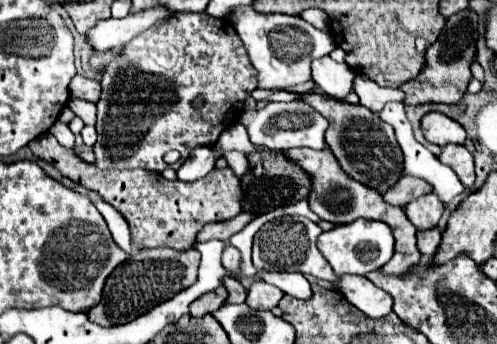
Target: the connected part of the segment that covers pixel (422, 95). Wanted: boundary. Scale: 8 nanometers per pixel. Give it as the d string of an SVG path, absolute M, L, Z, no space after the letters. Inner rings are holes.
M473 9L459 11L447 19L439 39L427 49L427 65L417 79L411 79L401 89L405 91L405 103L459 103L471 81L471 63L477 59L477 25L479 15ZM467 68L467 70L461 70Z

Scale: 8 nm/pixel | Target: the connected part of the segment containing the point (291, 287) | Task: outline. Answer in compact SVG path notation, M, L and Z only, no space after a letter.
M263 273L263 281L279 287L285 295L291 295L295 299L311 299L311 283L301 273Z

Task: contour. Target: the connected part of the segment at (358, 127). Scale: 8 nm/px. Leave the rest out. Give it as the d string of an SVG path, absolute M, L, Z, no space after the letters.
M295 93L295 95L301 97L301 101L311 105L315 111L319 111L329 121L329 129L325 133L327 145L333 151L333 155L337 157L341 169L351 179L355 179L367 187L375 187L379 193L387 191L393 183L397 183L397 179L403 175L403 171L401 171L403 153L397 147L391 125L381 121L377 113L369 111L363 105L351 105L351 103L327 97L325 93L307 93L307 95Z

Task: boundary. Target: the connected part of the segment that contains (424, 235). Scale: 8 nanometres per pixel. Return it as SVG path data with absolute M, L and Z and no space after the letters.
M427 229L427 231L417 233L417 247L425 257L433 257L439 241L441 241L441 231L437 229Z

